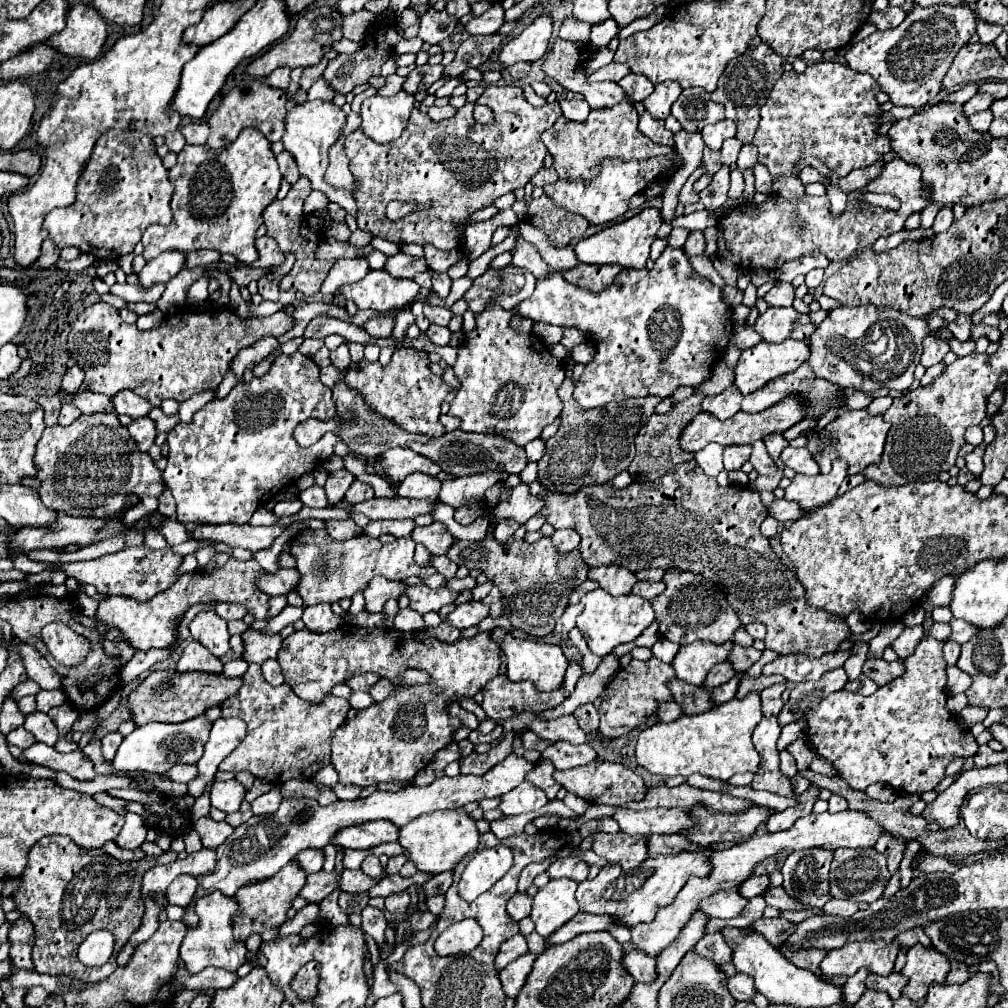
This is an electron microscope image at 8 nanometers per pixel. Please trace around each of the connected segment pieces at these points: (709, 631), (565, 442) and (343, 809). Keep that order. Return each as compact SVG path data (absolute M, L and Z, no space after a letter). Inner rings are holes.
M668 570L664 574L666 590L652 598L652 608L656 612L656 620L660 622L660 634L680 646L692 644L694 640L710 640L714 644L734 642L734 632L742 626L736 612L728 608L724 594L708 582L704 576L682 570Z
M566 372L564 382L558 388L564 410L560 414L562 424L558 432L546 440L544 456L538 460L538 482L548 492L576 494L580 486L604 484L616 474L628 468L634 458L634 438L655 412L655 407L662 399L656 396L628 398L620 404L608 404L604 410L580 410L572 398L574 382L572 372ZM652 400L652 402L650 402Z
M514 752L504 758L504 762L498 762L492 770L488 770L482 776L464 776L458 774L454 778L438 778L426 788L408 786L400 792L374 792L367 798L350 800L349 802L334 802L328 806L320 806L316 800L310 798L292 798L282 800L280 808L274 814L264 816L252 816L248 822L236 828L236 832L216 848L218 864L216 870L198 878L198 890L194 894L196 902L198 898L218 890L224 896L234 896L238 888L244 884L262 882L266 878L272 878L282 866L286 866L300 850L306 848L322 848L332 842L332 836L346 826L370 822L370 820L390 820L396 826L404 826L410 820L418 818L424 812L432 810L446 810L446 808L460 808L468 802L478 802L482 798L498 798L516 788L524 782L524 776L536 766L536 762L528 762L524 756L516 756Z

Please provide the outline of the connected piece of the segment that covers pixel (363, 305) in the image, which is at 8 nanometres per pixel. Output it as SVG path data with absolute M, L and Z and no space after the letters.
M370 270L362 280L342 286L340 294L352 298L360 310L390 312L410 306L420 294L414 280L398 280L384 270Z

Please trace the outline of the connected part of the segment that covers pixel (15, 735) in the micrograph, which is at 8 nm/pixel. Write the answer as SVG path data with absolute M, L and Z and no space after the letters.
M20 726L20 728L16 728L16 730L12 730L12 732L6 736L6 740L8 740L10 744L18 746L18 748L28 748L30 744L34 744L34 742L36 742L36 740L34 740L34 736L32 736L28 730L24 730L22 726Z

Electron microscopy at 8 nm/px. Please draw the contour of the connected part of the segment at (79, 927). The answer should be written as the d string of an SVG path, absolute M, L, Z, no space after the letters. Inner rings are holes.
M46 836L28 852L28 866L20 886L12 898L16 910L34 924L32 962L38 974L68 974L82 982L100 982L116 968L116 956L128 938L140 928L144 902L140 902L140 886L146 870L158 864L170 864L176 852L168 850L158 858L146 856L134 862L118 862L102 850L86 850L76 846L68 836ZM94 930L110 930L116 936L112 958L100 968L88 968L76 958L82 940Z

